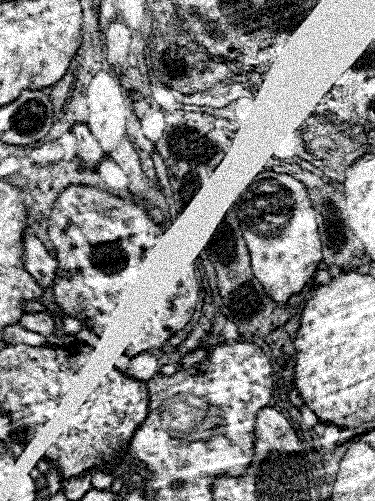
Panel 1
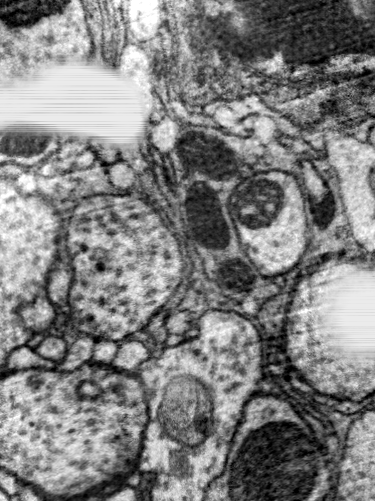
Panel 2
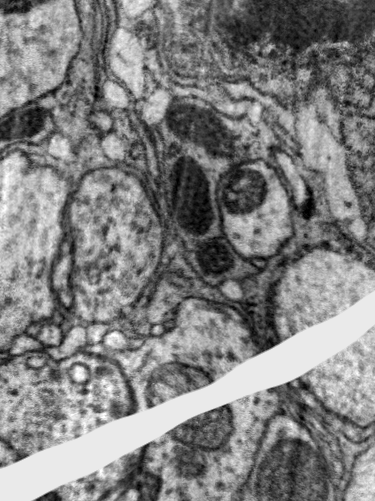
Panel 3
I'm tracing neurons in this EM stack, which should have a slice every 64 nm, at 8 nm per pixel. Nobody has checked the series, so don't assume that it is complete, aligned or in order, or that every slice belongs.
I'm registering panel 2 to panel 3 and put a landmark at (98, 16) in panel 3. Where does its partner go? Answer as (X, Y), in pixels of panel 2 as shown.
(107, 33)

